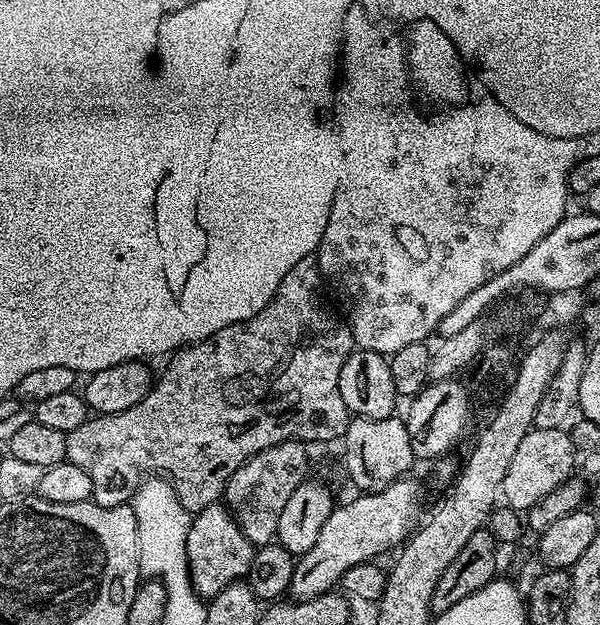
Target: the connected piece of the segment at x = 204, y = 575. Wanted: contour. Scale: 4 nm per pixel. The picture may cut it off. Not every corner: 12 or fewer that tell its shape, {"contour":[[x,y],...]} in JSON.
{"contour":[[220,501],[196,511],[187,554],[210,600],[255,553]]}

